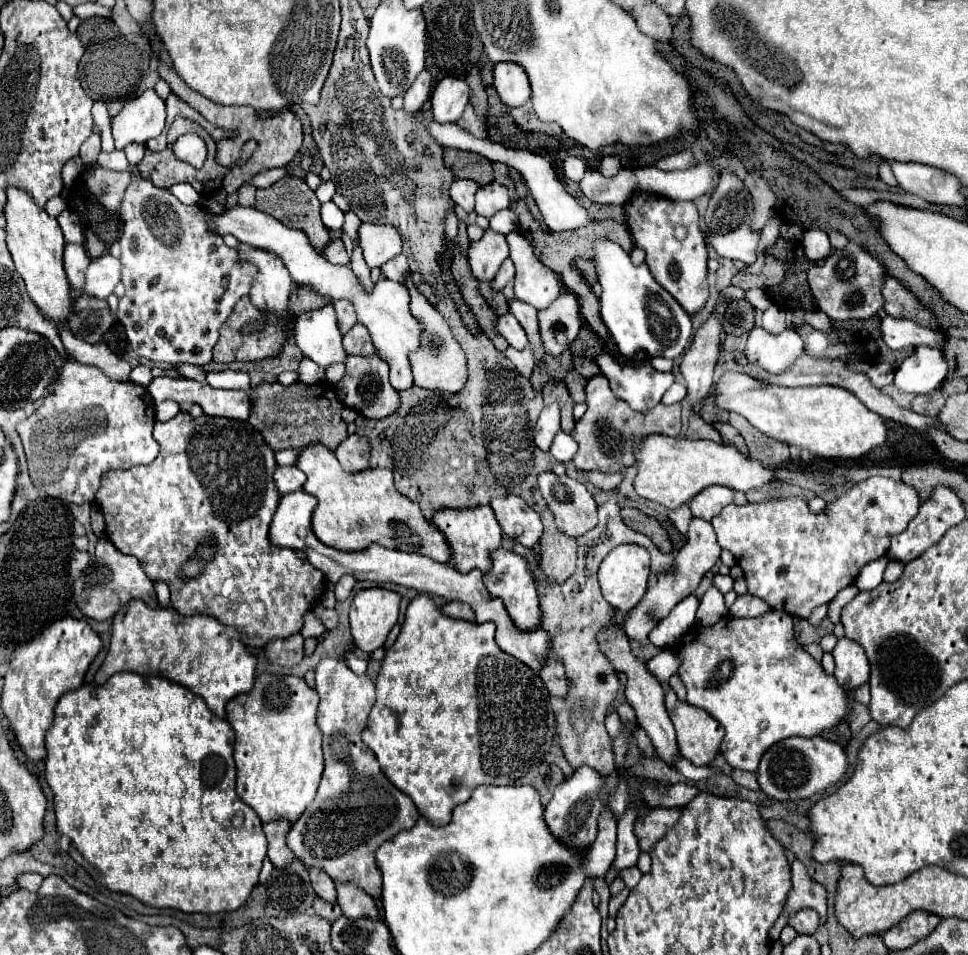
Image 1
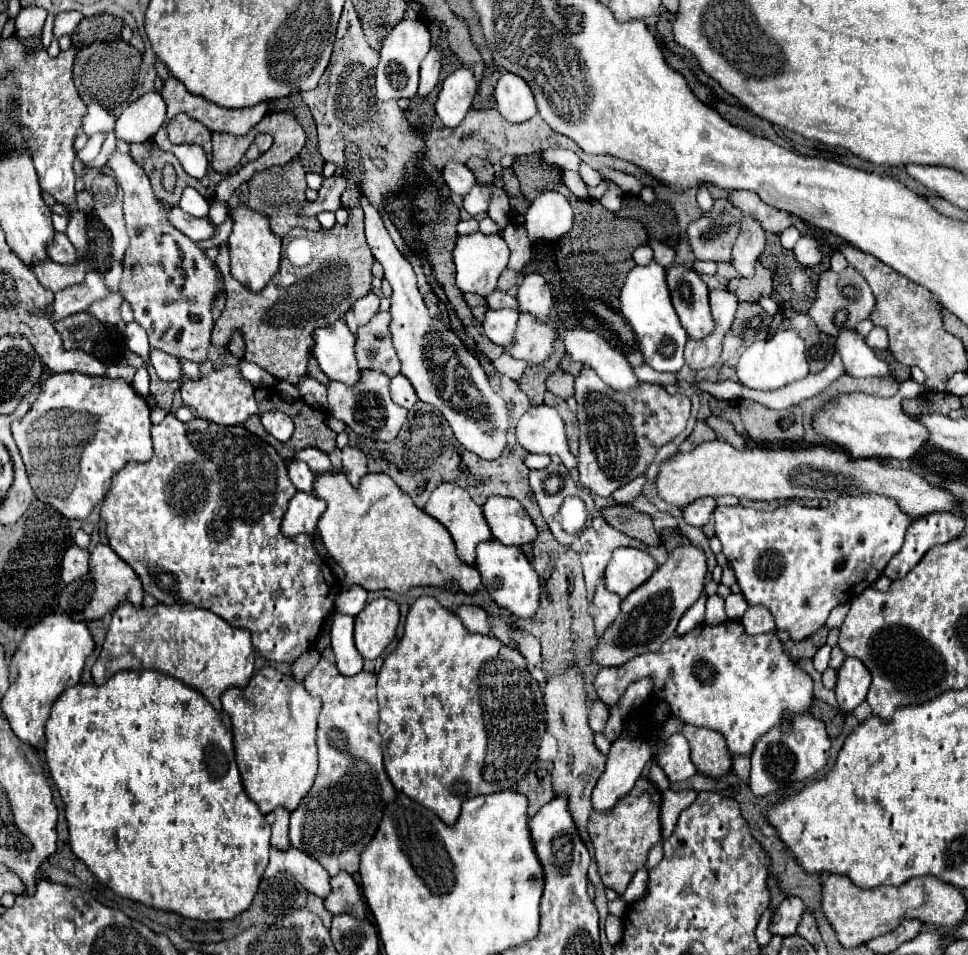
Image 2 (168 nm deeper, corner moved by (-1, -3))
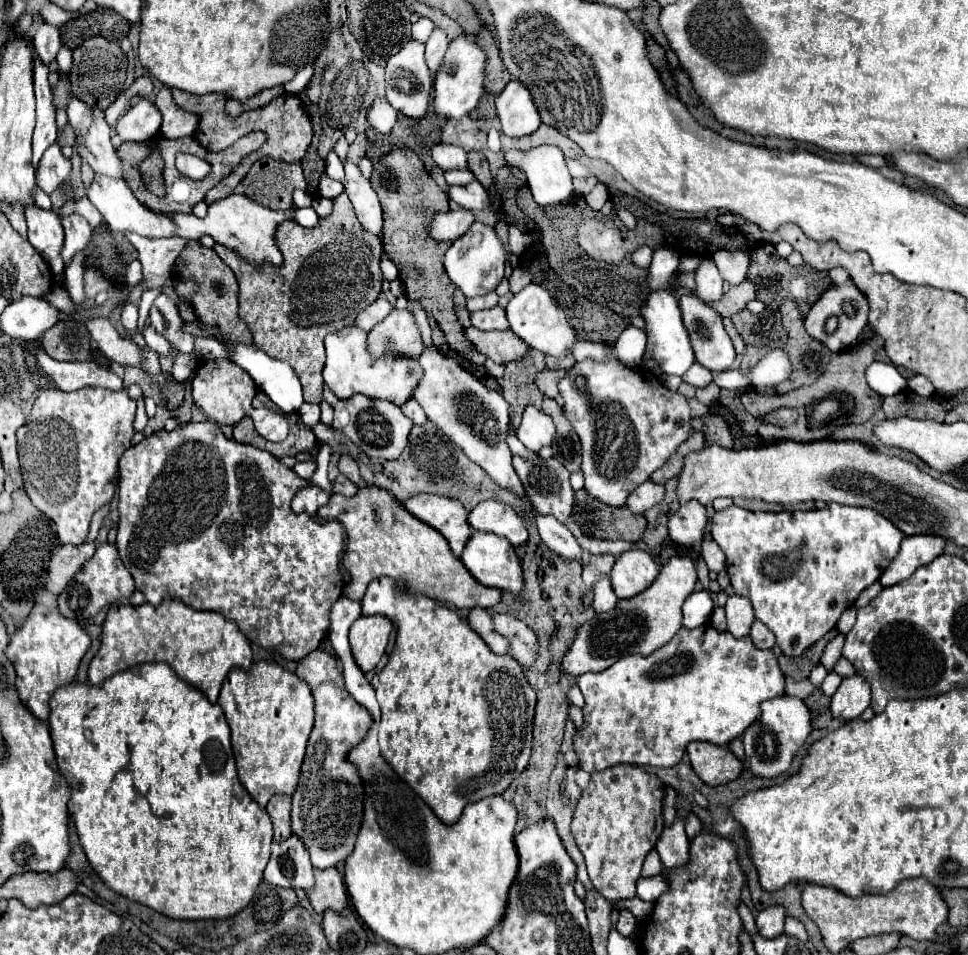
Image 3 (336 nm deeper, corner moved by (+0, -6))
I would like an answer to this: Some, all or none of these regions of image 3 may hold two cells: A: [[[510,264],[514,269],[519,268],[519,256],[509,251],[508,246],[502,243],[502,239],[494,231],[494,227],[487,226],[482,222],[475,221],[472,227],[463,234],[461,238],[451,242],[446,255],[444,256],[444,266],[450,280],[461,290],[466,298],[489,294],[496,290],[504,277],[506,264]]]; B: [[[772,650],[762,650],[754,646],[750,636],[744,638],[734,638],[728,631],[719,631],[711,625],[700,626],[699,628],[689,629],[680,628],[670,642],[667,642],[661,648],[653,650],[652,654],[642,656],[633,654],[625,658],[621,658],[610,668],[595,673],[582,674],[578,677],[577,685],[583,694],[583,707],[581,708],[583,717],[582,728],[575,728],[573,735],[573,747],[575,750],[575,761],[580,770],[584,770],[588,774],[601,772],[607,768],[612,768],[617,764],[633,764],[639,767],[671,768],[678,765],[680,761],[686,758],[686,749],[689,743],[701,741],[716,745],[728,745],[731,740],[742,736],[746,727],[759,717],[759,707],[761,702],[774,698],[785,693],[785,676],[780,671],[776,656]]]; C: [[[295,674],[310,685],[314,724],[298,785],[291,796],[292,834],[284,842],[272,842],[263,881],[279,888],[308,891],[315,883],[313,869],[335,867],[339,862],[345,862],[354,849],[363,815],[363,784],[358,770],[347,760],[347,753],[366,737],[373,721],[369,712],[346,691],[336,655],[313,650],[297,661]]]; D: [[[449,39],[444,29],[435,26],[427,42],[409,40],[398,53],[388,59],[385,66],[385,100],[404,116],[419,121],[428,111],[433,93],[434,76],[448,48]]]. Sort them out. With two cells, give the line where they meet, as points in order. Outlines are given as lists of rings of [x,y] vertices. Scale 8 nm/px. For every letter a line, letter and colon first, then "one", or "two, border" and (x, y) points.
A: one
B: one
C: two, border (292, 833), (295, 833), (305, 846), (313, 868)
D: two, border (425, 43), (424, 58), (427, 68), (432, 74)

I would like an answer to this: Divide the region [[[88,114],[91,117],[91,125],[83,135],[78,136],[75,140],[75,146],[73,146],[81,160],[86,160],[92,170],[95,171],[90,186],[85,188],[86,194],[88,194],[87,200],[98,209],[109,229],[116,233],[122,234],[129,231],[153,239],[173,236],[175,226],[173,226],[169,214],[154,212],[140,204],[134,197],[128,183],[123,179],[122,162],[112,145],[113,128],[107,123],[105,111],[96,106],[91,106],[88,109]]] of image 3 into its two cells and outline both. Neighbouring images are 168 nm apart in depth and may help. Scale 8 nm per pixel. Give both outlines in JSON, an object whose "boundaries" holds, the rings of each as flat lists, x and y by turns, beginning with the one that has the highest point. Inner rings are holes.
{"boundaries":[[[96,106,88,109,91,125,75,140,74,150,95,172,123,179,122,162,112,145,113,128,107,123,105,111]],[[95,172,90,186,85,190,88,194,87,200,98,209,103,221,112,231,121,234,129,231,153,239,169,238,174,235,175,226,173,226,169,214,154,212,140,204,125,179,113,178,111,175]]]}

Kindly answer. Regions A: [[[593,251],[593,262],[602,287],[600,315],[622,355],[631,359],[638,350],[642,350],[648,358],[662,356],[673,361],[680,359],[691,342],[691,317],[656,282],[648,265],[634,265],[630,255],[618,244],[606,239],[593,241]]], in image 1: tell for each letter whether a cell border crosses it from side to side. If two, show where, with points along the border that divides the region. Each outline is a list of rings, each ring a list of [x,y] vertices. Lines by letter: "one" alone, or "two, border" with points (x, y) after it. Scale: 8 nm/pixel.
A: one

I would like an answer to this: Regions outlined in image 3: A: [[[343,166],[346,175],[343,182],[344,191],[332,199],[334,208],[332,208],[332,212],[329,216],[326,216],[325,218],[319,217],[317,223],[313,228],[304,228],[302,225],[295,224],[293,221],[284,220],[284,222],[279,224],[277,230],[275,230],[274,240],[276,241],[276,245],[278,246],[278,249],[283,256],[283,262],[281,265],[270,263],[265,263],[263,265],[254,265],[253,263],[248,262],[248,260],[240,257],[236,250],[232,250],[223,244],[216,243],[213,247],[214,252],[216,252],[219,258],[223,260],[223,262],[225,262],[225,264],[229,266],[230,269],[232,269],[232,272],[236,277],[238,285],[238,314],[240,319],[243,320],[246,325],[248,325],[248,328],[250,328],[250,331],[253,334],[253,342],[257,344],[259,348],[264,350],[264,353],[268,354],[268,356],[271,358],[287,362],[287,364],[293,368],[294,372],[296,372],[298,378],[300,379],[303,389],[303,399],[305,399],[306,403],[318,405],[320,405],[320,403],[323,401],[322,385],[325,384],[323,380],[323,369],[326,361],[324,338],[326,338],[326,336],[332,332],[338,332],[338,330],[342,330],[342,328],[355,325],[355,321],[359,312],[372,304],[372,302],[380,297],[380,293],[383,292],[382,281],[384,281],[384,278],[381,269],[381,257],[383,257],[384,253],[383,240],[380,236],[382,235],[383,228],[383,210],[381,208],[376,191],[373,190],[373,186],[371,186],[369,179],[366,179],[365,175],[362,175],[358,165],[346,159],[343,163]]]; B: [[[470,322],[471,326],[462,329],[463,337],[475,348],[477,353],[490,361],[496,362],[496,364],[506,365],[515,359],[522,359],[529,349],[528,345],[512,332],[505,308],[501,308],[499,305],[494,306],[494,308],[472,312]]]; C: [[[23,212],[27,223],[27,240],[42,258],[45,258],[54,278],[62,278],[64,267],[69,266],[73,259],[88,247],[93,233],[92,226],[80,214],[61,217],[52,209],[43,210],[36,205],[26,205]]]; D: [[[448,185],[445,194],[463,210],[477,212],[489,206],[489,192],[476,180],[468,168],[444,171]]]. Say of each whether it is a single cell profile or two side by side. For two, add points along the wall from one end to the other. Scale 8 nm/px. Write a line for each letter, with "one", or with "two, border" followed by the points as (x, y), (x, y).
A: two, border (343, 191), (351, 203), (359, 223), (368, 231), (379, 236)
B: two, border (471, 325), (482, 330), (509, 329)
C: two, border (61, 217), (63, 237), (62, 247), (58, 255), (62, 260), (63, 267)
D: two, border (475, 180), (464, 185), (448, 185)

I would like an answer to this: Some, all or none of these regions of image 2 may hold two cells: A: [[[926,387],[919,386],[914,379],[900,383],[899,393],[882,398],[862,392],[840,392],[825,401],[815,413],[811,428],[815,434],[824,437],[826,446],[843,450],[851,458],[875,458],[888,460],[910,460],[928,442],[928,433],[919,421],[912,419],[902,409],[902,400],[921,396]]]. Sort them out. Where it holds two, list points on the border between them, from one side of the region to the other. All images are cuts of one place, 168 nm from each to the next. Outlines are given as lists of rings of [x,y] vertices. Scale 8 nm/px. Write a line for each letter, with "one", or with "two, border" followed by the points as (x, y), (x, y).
A: one

